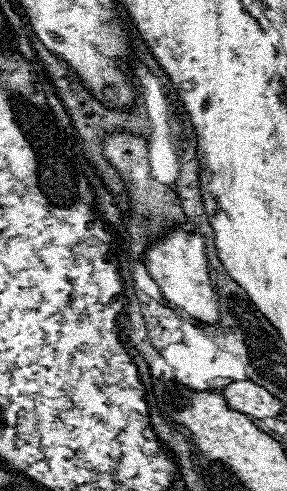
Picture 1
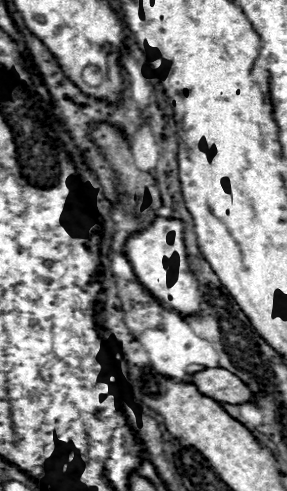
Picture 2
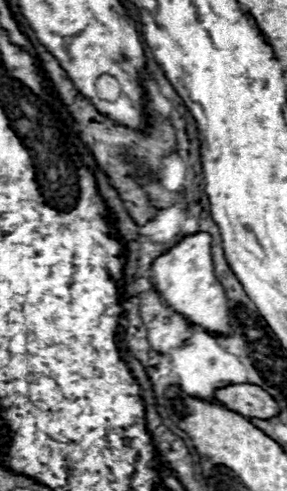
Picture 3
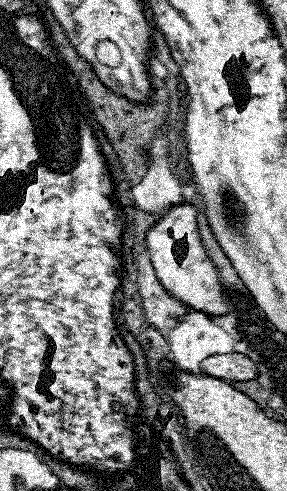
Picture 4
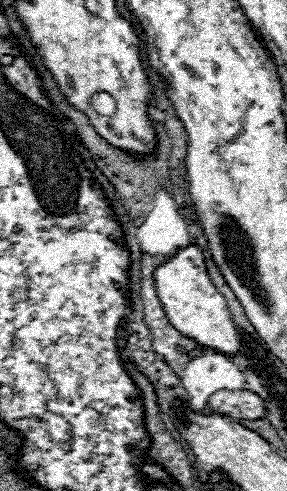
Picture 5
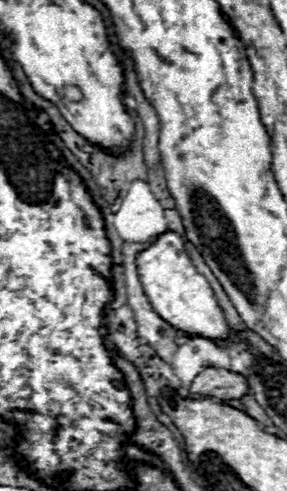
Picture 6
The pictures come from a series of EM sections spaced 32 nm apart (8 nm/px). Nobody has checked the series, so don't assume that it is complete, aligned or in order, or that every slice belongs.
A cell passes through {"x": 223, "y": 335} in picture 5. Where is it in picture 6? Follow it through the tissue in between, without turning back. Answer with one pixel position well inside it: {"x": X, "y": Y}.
{"x": 185, "y": 299}

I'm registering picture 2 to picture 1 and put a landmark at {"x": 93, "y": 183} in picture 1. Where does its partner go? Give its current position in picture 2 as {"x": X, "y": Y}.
{"x": 73, "y": 166}

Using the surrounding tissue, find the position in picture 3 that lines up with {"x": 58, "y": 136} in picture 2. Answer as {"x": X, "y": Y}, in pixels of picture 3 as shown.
{"x": 75, "y": 156}

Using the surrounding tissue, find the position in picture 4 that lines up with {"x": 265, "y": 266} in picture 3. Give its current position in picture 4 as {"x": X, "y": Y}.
{"x": 255, "y": 243}

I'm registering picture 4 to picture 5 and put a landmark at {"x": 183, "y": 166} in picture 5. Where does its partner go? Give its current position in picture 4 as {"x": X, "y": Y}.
{"x": 182, "y": 125}

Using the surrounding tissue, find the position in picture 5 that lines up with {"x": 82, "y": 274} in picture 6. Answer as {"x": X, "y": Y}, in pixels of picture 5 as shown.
{"x": 102, "y": 285}

